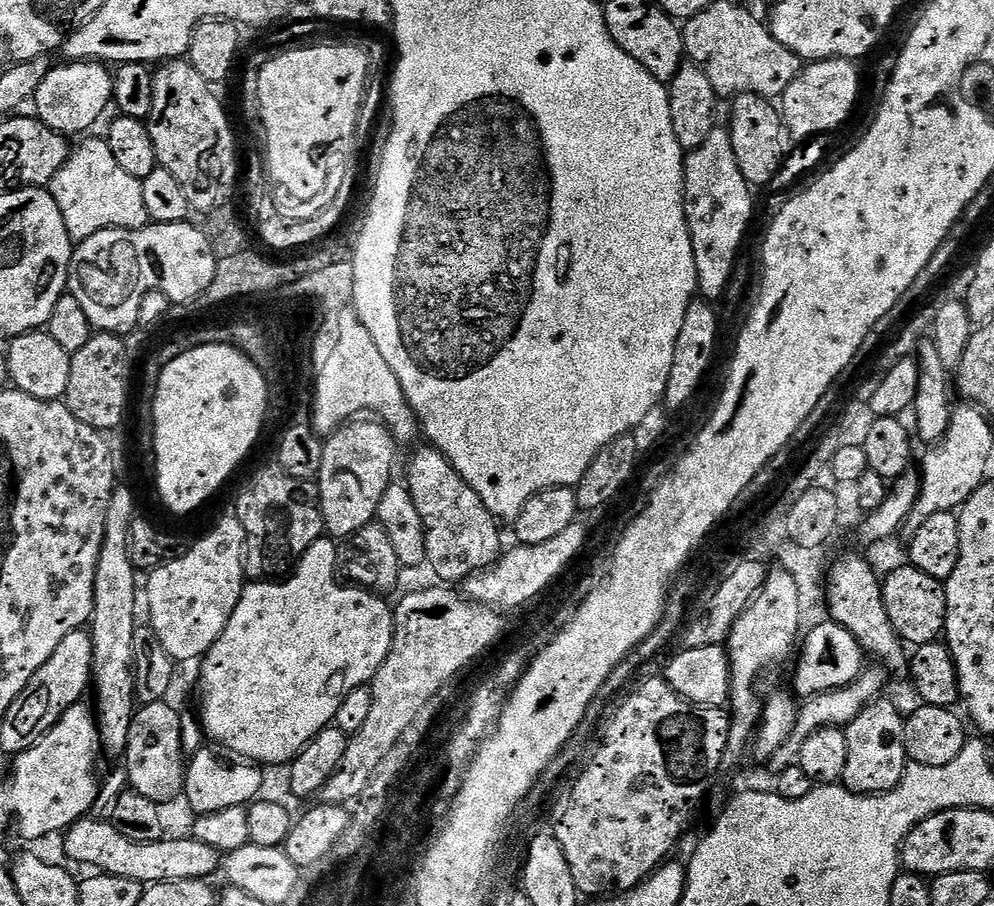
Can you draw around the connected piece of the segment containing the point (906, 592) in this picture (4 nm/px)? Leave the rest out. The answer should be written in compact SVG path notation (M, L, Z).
M911 566L896 568L882 580L886 614L894 626L896 635L908 646L935 644L944 635L946 626L946 594L941 581L930 578L922 570Z

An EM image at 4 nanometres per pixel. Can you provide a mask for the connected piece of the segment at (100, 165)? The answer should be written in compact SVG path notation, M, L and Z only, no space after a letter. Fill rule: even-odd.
M104 138L84 140L77 148L75 145L62 170L54 174L50 185L54 202L58 202L58 210L62 210L62 222L66 222L66 230L74 242L90 238L90 234L103 228L145 228L150 222L150 213L149 200L142 198L143 189L144 182L134 178L134 174L126 174L126 169L114 159L107 139Z

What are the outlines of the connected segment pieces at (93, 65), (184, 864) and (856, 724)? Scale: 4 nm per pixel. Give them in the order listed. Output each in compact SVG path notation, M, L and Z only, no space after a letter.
M78 60L53 67L34 97L35 115L54 131L72 138L75 132L84 132L100 120L100 115L112 104L113 73L103 63L94 60Z
M85 818L76 821L71 828L63 833L64 852L76 864L89 864L96 868L97 873L117 876L118 878L130 878L133 884L157 884L158 882L178 882L179 880L208 880L212 875L219 873L222 868L222 853L214 846L206 846L206 842L198 842L191 838L185 840L171 840L165 838L158 842L130 842L126 834L118 834L118 830L107 819L92 820Z
M888 699L875 700L843 729L848 753L842 784L859 796L881 796L894 790L902 782L910 763L906 750L905 713L900 713L899 706Z

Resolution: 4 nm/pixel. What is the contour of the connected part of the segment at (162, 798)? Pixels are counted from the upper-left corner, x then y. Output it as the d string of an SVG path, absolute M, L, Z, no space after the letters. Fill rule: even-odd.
M164 700L140 704L132 713L130 738L122 757L124 772L128 775L127 787L161 806L167 806L171 800L179 801L184 791L186 757L182 750L180 718L181 713L175 712Z

